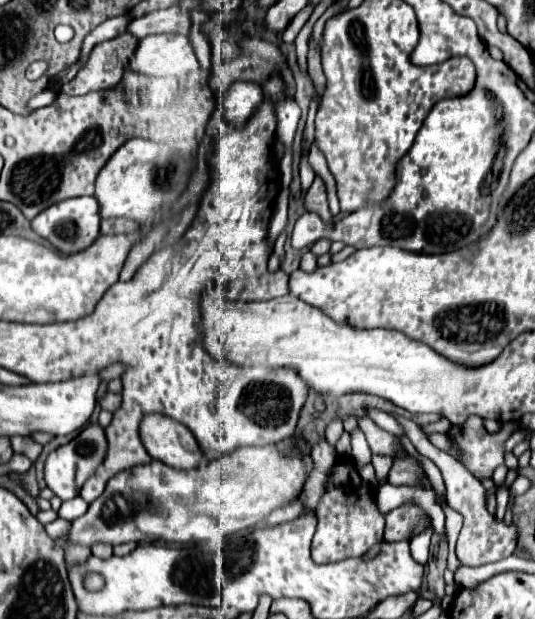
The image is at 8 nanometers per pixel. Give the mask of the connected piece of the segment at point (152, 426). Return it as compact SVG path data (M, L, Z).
M146 414L138 432L146 452L172 468L190 470L204 462L194 434L174 418L162 414Z

